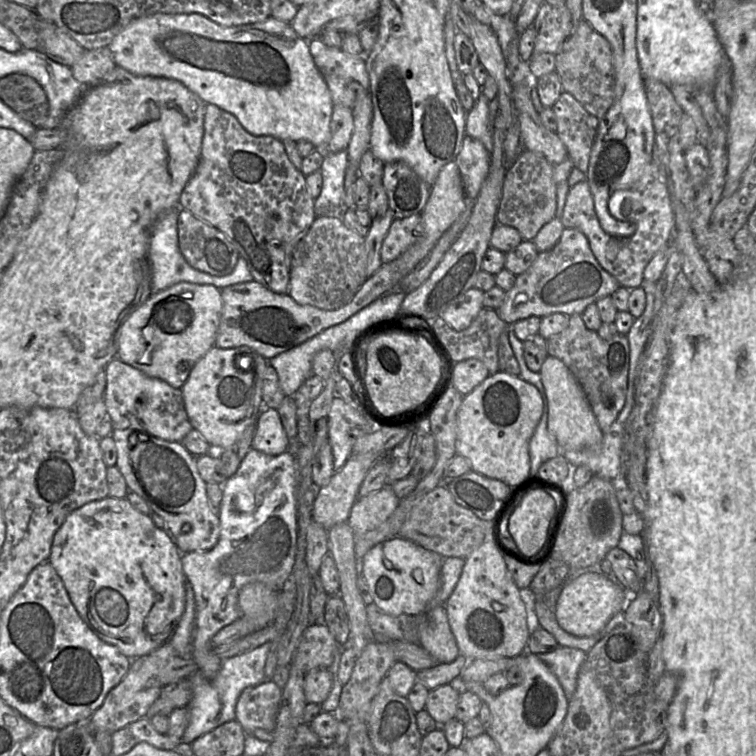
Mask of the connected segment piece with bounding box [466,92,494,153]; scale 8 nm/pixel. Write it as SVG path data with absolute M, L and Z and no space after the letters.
M481 92L479 98L474 102L473 108L466 113L466 131L467 135L481 141L491 153L494 128L489 125L489 103L490 101Z

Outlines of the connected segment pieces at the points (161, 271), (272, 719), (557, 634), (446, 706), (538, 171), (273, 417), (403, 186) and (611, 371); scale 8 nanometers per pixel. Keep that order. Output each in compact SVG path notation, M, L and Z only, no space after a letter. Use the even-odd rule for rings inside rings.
M179 207L165 211L154 223L148 245L147 259L150 267L151 289L154 292L159 292L179 282L190 282L194 284L213 285L219 289L234 284L253 281L252 274L248 269L246 260L239 256L237 264L233 272L226 276L214 276L205 272L194 269L188 264L180 252L178 245L178 214Z
M268 679L242 691L236 703L235 720L247 735L251 735L256 729L273 733L282 703L283 689L272 679Z
M561 584L546 594L536 597L535 615L540 627L547 630L557 640L559 646L581 649L588 653L589 650L601 639L601 635L590 637L576 637L564 631L556 619L556 604L564 585Z
M456 683L445 684L430 690L425 709L430 713L439 726L445 725L448 721L456 717L461 691L467 690L460 689L458 686L456 686Z
M523 151L504 177L502 198L497 212L497 223L514 227L523 240L532 241L539 230L555 218L557 184L553 179L554 166L541 154Z
M264 409L259 415L252 448L273 456L289 449L289 439L277 409Z
M402 161L384 164L382 183L394 219L420 214L432 188Z
M579 314L569 316L569 325L562 332L547 339L550 356L561 360L581 385L597 423L603 433L607 432L624 407L628 388L630 346L626 335L618 334L602 339L597 332L589 330Z

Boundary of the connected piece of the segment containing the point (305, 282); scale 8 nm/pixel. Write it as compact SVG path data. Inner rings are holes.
M341 216L316 217L308 233L297 243L292 252L289 295L303 305L336 310L348 304L367 279L365 237L348 228Z

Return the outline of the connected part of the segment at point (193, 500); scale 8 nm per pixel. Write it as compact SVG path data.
M114 429L111 437L117 448L116 466L123 474L129 491L140 495L148 506L161 516L175 537L175 544L181 553L208 551L218 542L220 537L220 520L207 496L207 483L201 477L196 457L181 442L171 442L148 434L143 430Z

